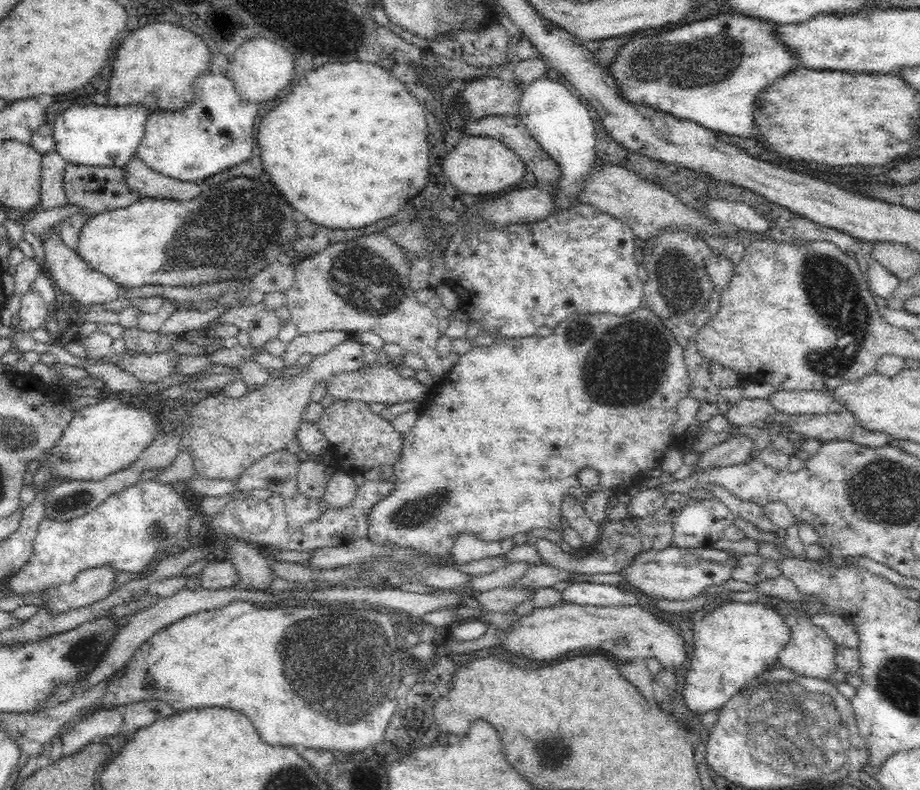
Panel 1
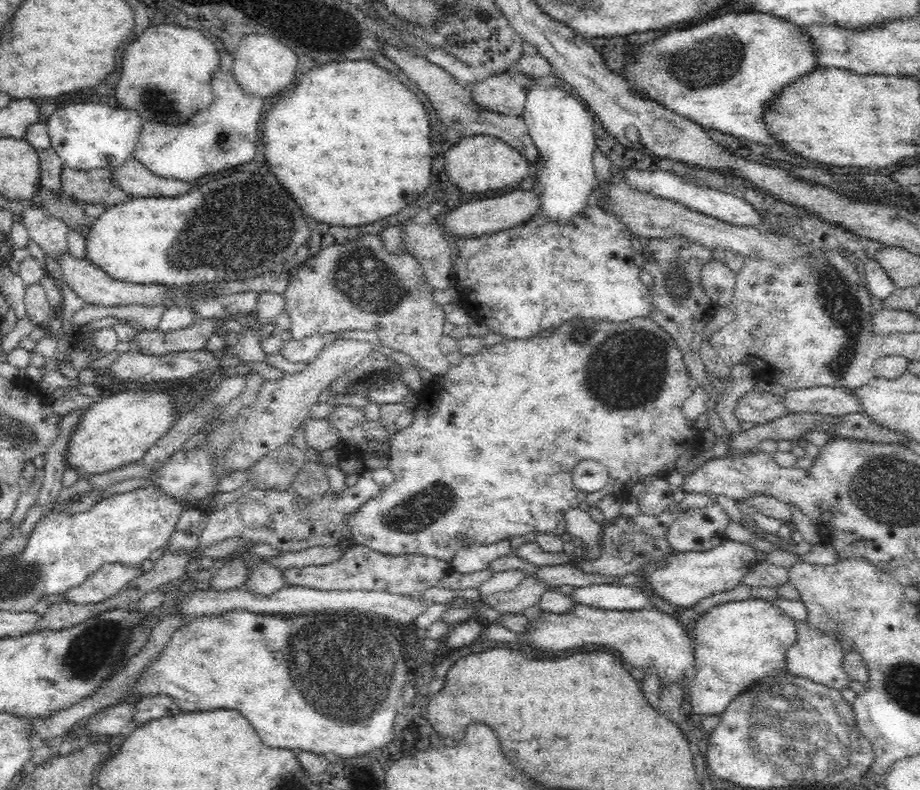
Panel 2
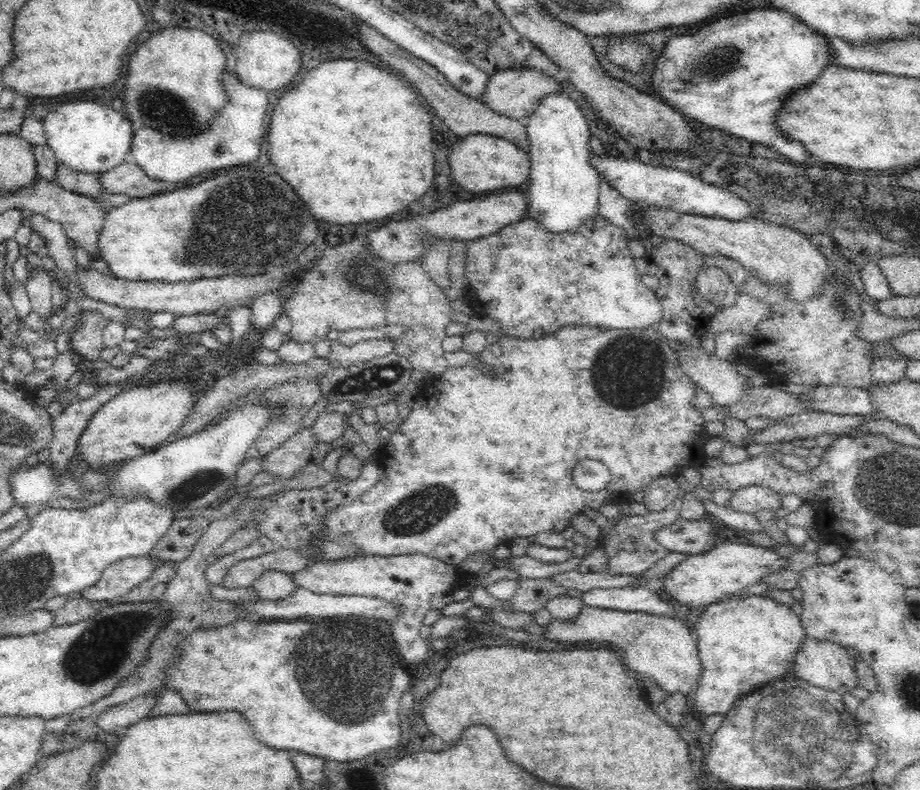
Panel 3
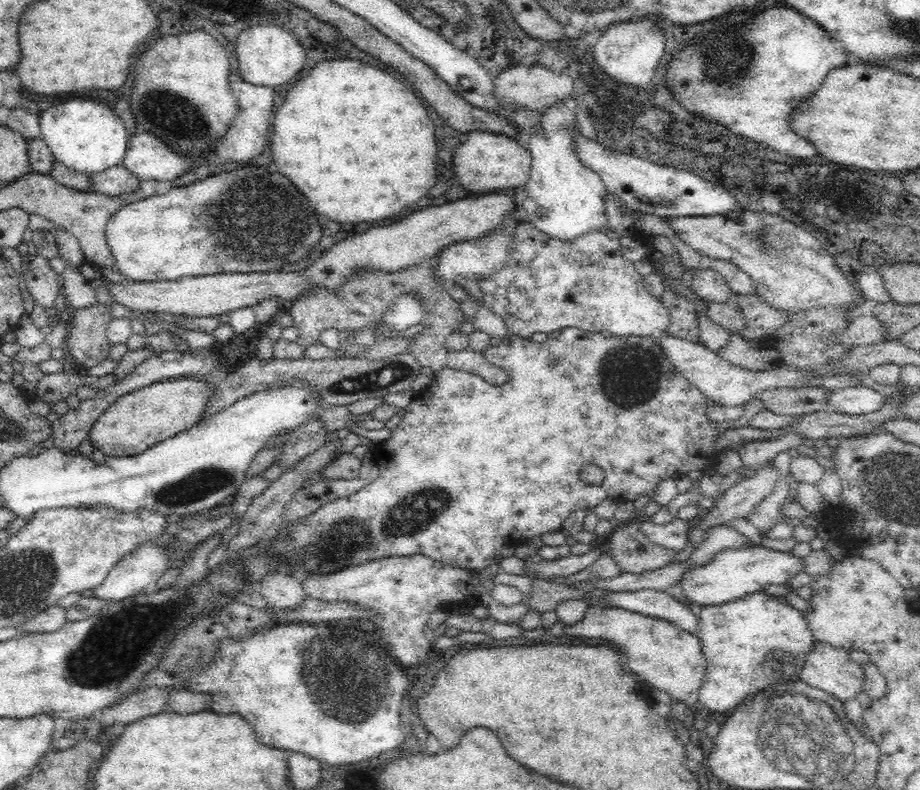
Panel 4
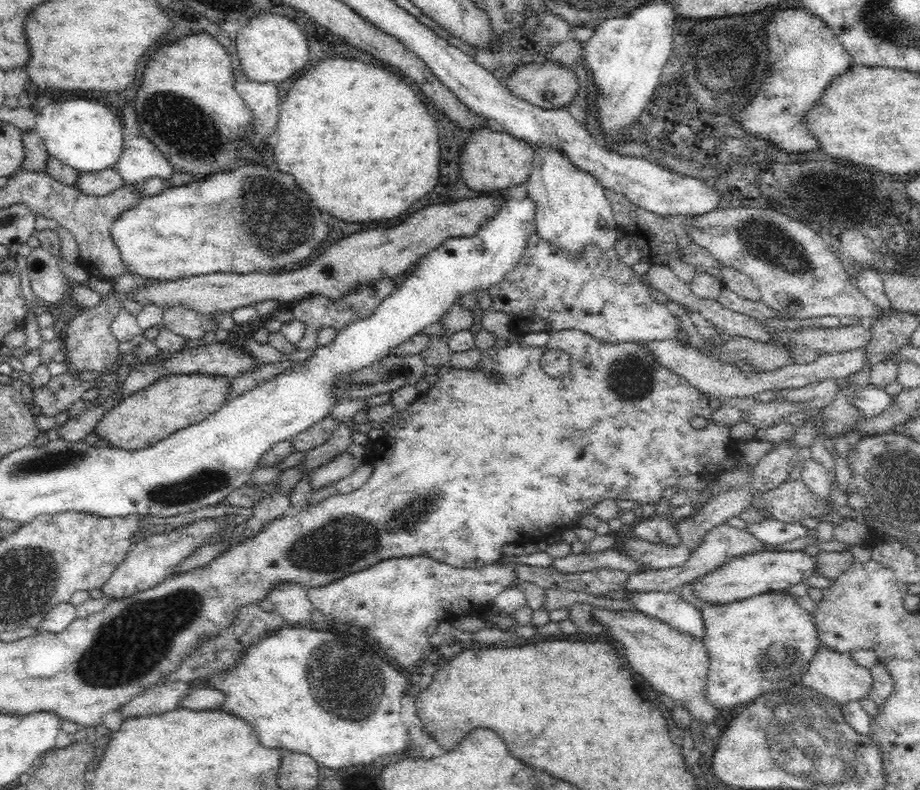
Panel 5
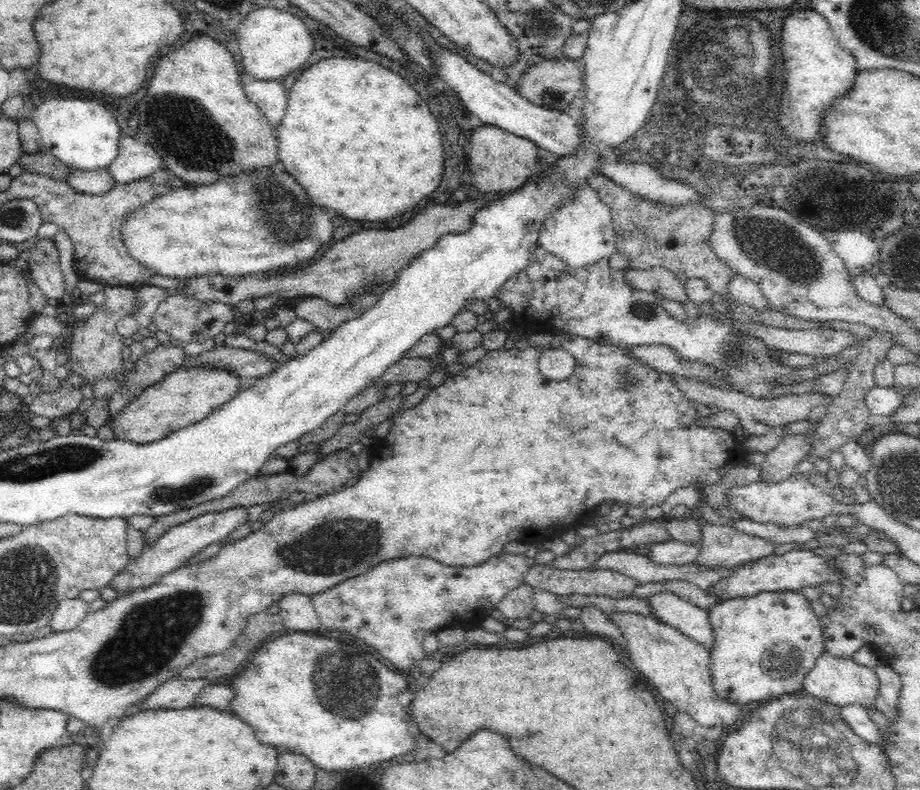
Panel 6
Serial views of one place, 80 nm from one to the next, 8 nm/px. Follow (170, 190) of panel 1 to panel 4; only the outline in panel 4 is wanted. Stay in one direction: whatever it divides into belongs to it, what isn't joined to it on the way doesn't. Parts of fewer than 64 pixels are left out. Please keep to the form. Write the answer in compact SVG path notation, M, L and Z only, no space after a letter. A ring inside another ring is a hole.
M122 165L107 168L103 172L90 176L91 190L89 193L118 196L134 193L141 182L136 176L131 176Z

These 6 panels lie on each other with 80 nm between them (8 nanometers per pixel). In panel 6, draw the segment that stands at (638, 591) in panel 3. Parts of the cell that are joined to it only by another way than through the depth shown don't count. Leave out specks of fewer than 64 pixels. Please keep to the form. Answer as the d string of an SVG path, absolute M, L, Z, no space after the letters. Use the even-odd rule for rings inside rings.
M672 592L655 594L648 597L647 601L655 618L668 626L673 626L708 651L712 650L716 640L706 609L692 605Z

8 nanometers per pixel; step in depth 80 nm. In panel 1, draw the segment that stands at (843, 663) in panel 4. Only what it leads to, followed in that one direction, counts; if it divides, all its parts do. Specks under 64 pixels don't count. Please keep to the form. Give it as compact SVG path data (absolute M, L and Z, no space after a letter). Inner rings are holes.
M784 615L783 617L790 627L791 637L788 645L784 646L784 650L780 652L779 666L790 669L800 676L824 680L831 682L833 686L838 686L840 682L834 682L832 678L832 675L838 671L836 665L838 646L822 627L815 625L810 619L795 615Z

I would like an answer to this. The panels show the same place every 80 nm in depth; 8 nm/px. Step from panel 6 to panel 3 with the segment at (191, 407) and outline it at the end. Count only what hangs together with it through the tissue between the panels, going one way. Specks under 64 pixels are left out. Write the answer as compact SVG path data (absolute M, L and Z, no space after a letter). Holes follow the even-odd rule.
M171 380L150 382L148 385L140 384L124 389L98 409L81 432L77 451L82 454L82 462L87 462L90 468L120 464L138 458L170 441L169 438L183 427L184 421L193 409L194 397L197 395L193 388L186 380Z

